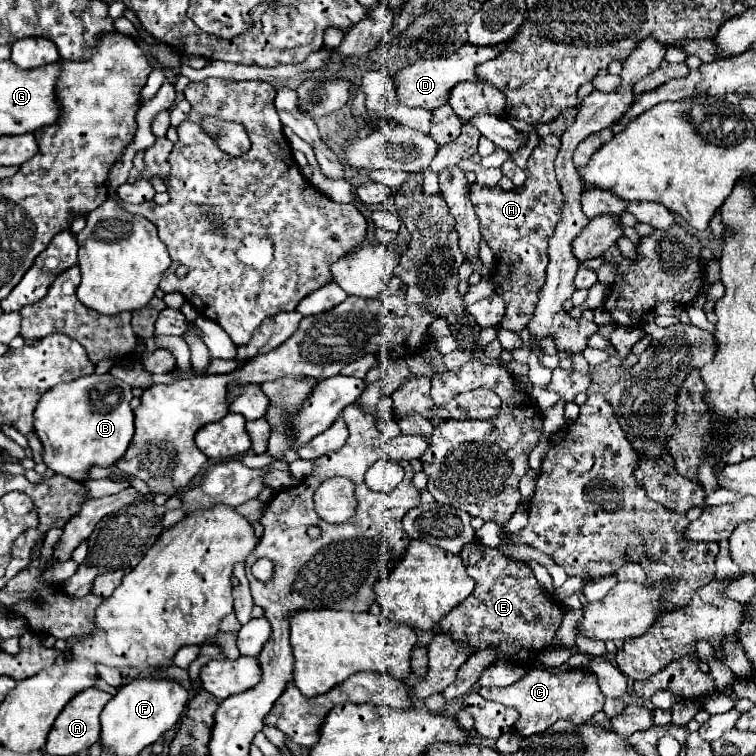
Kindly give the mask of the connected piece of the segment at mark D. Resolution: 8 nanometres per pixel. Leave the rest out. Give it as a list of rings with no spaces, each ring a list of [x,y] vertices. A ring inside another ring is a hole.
[[[464,44],[460,50],[456,50],[452,56],[448,58],[436,58],[436,60],[418,60],[416,64],[400,70],[394,76],[394,84],[396,84],[396,98],[400,104],[404,106],[420,106],[426,110],[434,110],[442,104],[446,104],[446,94],[450,92],[450,86],[456,86],[458,82],[474,82],[476,72],[474,68],[490,58],[496,58],[498,52],[502,50],[502,44],[498,46],[490,46],[490,48],[480,48],[480,46],[472,46],[472,44]]]

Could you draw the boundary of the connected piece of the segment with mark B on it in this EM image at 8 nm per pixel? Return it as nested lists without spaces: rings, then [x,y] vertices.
[[[92,374],[50,388],[34,412],[34,432],[44,444],[44,462],[56,474],[72,480],[88,480],[90,466],[112,466],[134,436],[134,412],[130,408],[132,386],[118,386],[112,374]]]

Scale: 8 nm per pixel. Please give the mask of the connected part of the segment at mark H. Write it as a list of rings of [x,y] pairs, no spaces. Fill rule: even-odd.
[[[556,134],[540,138],[538,146],[528,158],[528,178],[524,186],[516,186],[512,190],[480,186],[478,182],[470,186],[470,200],[480,222],[480,234],[494,252],[492,282],[500,286],[506,300],[506,314],[500,326],[512,332],[522,332],[534,316],[538,292],[546,282],[548,238],[554,234],[556,224],[562,218],[564,200],[554,176],[554,158],[558,154],[558,146],[560,136]]]

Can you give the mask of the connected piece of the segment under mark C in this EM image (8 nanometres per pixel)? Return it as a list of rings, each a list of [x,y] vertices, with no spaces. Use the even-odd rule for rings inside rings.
[[[532,668],[528,670],[518,682],[506,686],[506,688],[480,688],[480,696],[506,704],[514,710],[518,710],[520,718],[514,726],[514,730],[520,736],[532,736],[538,734],[546,728],[550,728],[558,720],[570,720],[574,724],[586,724],[590,718],[602,710],[604,704],[604,694],[600,692],[598,678],[586,668],[576,668],[576,670],[566,670],[566,672],[552,672],[544,668]]]

